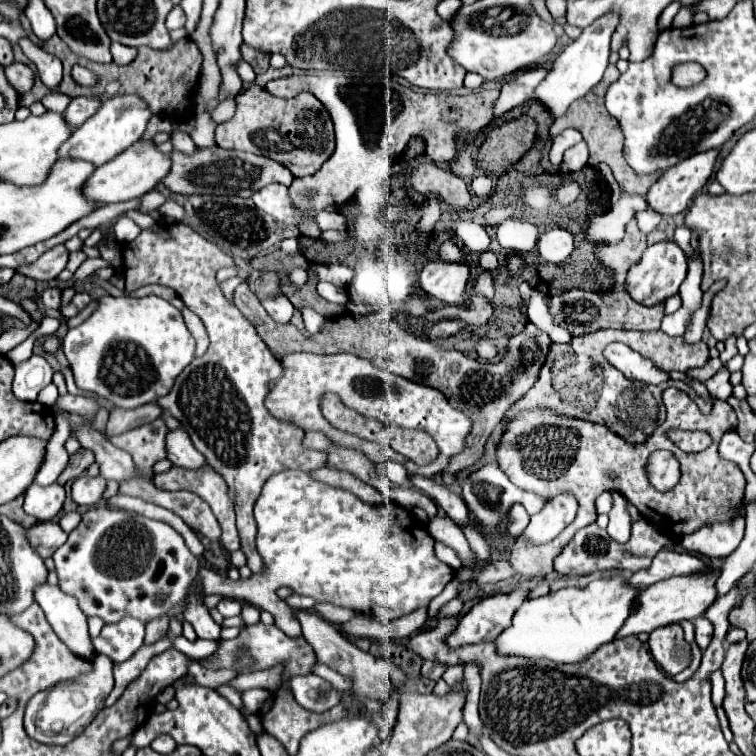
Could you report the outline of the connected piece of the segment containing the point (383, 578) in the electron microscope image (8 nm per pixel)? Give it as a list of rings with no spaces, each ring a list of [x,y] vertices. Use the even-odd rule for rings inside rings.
[[[282,471],[270,477],[264,483],[260,499],[256,501],[254,517],[258,523],[256,549],[264,561],[264,571],[252,575],[250,579],[238,579],[230,583],[228,577],[220,577],[216,571],[202,567],[198,579],[202,581],[206,595],[220,593],[224,597],[248,601],[258,609],[272,613],[276,625],[292,637],[300,635],[300,625],[296,625],[292,609],[282,599],[276,599],[276,589],[280,587],[288,587],[296,595],[312,597],[316,603],[332,603],[364,615],[374,615],[376,621],[388,625],[418,607],[428,607],[428,603],[440,595],[440,591],[444,591],[448,581],[456,575],[452,567],[436,557],[434,537],[428,533],[424,523],[420,525],[420,519],[410,509],[392,503],[390,513],[390,507],[386,505],[368,505],[350,491],[334,489],[314,481],[304,471]],[[336,581],[344,581],[344,589],[336,589]]]

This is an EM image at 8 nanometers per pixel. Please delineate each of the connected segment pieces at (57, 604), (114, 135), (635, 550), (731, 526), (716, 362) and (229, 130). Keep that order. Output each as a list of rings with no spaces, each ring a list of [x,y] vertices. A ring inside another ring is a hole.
[[[40,585],[34,593],[36,603],[42,607],[48,623],[52,625],[58,639],[80,659],[90,661],[94,657],[92,639],[88,633],[86,615],[80,611],[76,599],[62,593],[60,587]]]
[[[120,95],[110,101],[104,101],[102,107],[80,129],[72,131],[72,135],[62,143],[62,147],[58,149],[58,157],[82,159],[90,161],[94,167],[100,167],[114,159],[116,155],[120,155],[132,143],[136,143],[142,137],[150,117],[152,113],[148,113],[148,105],[140,101],[136,95]]]
[[[638,521],[632,525],[632,535],[628,543],[620,545],[612,537],[608,537],[606,531],[598,529],[596,525],[588,525],[570,539],[570,543],[564,547],[564,551],[554,559],[554,569],[560,575],[590,575],[594,571],[612,571],[612,569],[628,569],[632,573],[640,569],[648,569],[654,555],[668,543],[668,539],[656,531],[650,523],[642,525],[644,521]]]
[[[740,509],[738,517],[730,523],[716,523],[710,527],[702,527],[700,531],[686,535],[682,539],[682,547],[706,557],[726,557],[741,542],[745,529],[744,509]]]
[[[714,358],[714,360],[708,360],[702,368],[695,368],[686,371],[686,375],[690,375],[690,377],[694,377],[704,383],[717,373],[717,367],[722,366],[723,364],[721,360],[719,358]]]
[[[260,85],[238,95],[238,107],[230,121],[216,125],[216,145],[222,149],[250,151],[274,159],[290,169],[294,177],[314,175],[324,161],[334,153],[334,125],[326,107],[308,91],[298,93],[292,99],[280,99],[270,95]]]

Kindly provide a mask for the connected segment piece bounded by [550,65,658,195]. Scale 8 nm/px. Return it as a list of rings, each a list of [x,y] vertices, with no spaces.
[[[608,65],[606,73],[604,73],[604,79],[600,81],[600,87],[594,87],[592,91],[588,91],[588,95],[584,95],[584,99],[578,99],[576,103],[572,103],[572,107],[568,107],[568,111],[566,111],[560,119],[556,119],[556,121],[552,123],[550,133],[560,133],[560,131],[564,131],[564,129],[568,129],[568,127],[580,129],[584,141],[586,141],[588,147],[590,147],[590,163],[592,163],[592,167],[596,167],[600,161],[604,161],[604,163],[612,169],[612,173],[614,173],[618,185],[624,189],[624,193],[630,193],[630,195],[644,195],[644,193],[648,191],[648,187],[656,181],[658,175],[642,175],[642,177],[640,177],[640,175],[636,175],[636,173],[628,167],[628,163],[626,163],[624,157],[622,157],[624,135],[622,135],[622,131],[620,131],[620,125],[618,125],[618,121],[616,121],[616,119],[606,111],[606,107],[604,107],[604,81],[616,81],[618,77],[620,77],[620,71],[618,71],[614,65]]]

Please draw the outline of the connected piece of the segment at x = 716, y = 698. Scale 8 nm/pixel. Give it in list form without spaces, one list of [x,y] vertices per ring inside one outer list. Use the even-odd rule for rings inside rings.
[[[712,671],[710,681],[712,681],[712,701],[720,707],[724,699],[724,677],[720,671]]]

